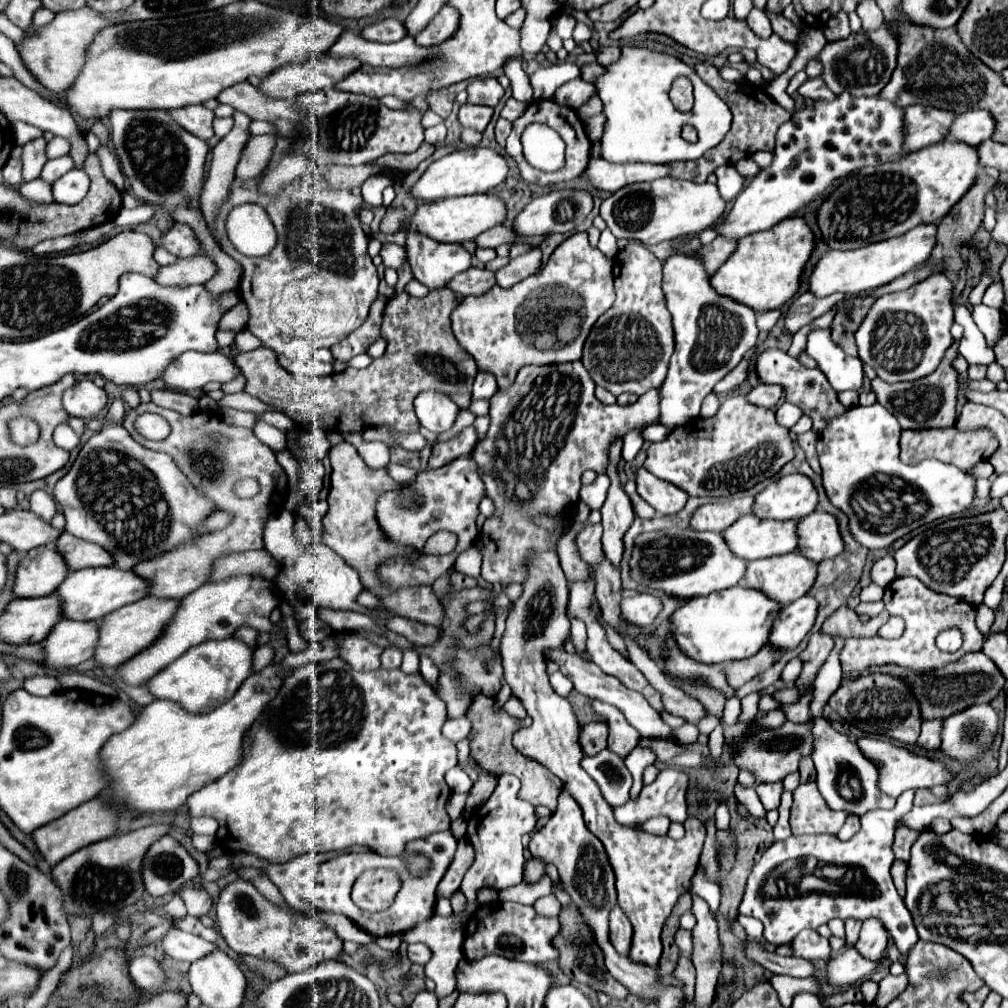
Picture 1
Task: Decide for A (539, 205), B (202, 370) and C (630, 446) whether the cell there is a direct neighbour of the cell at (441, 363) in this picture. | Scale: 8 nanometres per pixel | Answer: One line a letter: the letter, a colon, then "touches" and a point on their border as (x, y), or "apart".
A: apart
B: touches (236, 364)
C: apart

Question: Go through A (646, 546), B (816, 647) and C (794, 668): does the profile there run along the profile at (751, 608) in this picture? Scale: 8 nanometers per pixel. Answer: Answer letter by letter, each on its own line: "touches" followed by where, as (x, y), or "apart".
A: touches (715, 591)
B: apart
C: apart

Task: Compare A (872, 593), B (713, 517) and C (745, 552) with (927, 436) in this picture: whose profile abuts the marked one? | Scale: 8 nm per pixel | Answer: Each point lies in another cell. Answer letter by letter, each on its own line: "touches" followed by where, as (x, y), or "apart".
A: apart
B: apart
C: apart

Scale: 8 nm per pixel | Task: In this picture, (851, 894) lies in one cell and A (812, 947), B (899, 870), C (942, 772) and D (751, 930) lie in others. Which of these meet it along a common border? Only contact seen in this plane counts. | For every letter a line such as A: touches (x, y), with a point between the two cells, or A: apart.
A: touches (799, 932)
B: touches (893, 881)
C: touches (906, 790)
D: touches (759, 920)

